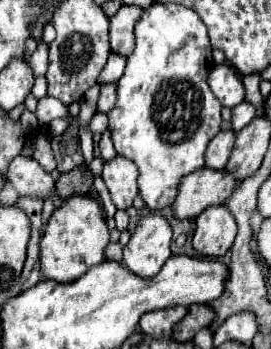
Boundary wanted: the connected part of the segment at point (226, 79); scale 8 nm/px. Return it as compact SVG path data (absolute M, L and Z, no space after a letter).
M227 63L215 65L211 69L209 87L223 107L235 107L235 105L243 103L243 99L245 99L245 89L243 89L241 77Z

